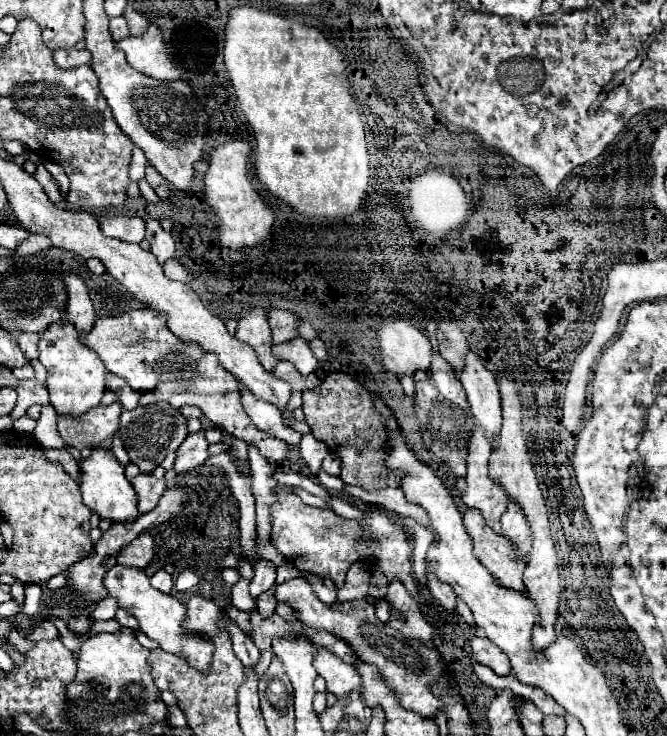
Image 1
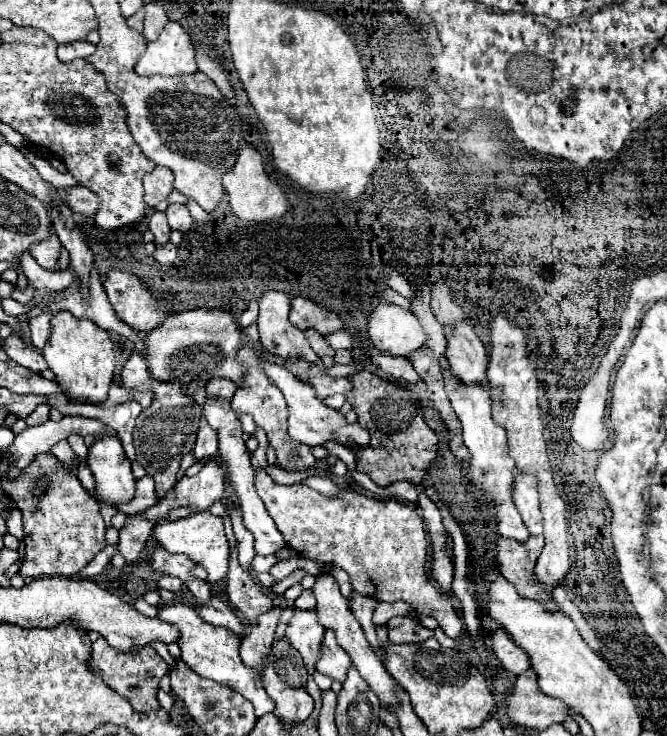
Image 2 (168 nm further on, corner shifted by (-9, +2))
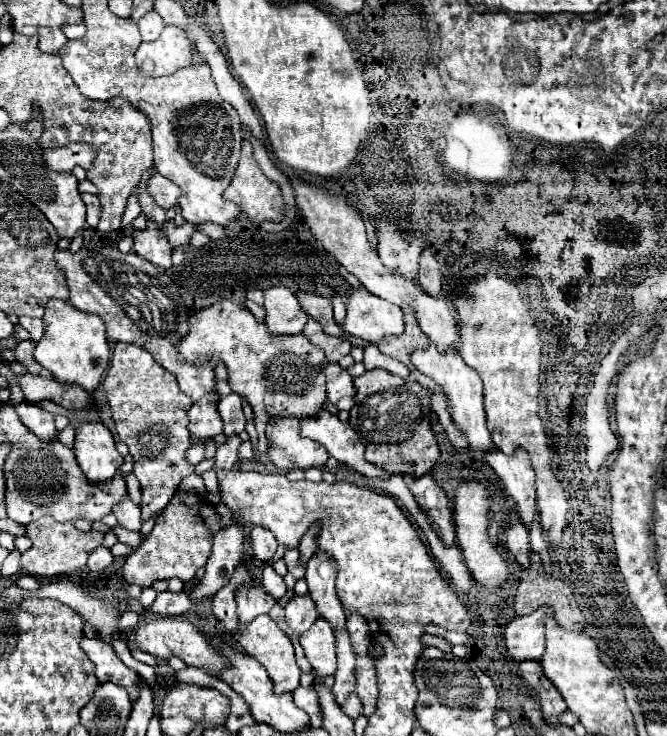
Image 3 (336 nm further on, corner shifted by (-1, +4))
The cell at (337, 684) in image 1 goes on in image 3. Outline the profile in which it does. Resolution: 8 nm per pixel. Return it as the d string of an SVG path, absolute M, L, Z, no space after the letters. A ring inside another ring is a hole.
M317 618L315 624L301 634L301 646L319 678L331 676L337 668L335 658L335 634L327 620Z

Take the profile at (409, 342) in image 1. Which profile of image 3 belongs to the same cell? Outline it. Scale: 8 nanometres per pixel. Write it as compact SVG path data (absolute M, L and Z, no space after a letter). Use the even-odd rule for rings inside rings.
M351 288L347 296L347 314L339 324L345 334L359 336L369 344L381 340L387 334L401 334L405 328L401 308L387 304L373 296L367 288Z

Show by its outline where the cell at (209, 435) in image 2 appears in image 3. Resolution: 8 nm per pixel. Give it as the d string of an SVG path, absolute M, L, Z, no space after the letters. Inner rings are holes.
M213 390L199 398L189 410L189 432L195 442L205 442L215 434L223 434L223 420L217 412L219 394Z

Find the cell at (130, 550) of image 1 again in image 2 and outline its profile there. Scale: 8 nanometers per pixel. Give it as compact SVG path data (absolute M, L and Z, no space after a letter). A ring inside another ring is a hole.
M139 516L127 518L127 524L123 526L119 544L117 544L117 548L123 554L127 564L133 564L139 558L139 554L143 552L143 548L147 544L147 538L153 534L153 528L155 528L155 524L143 520Z

